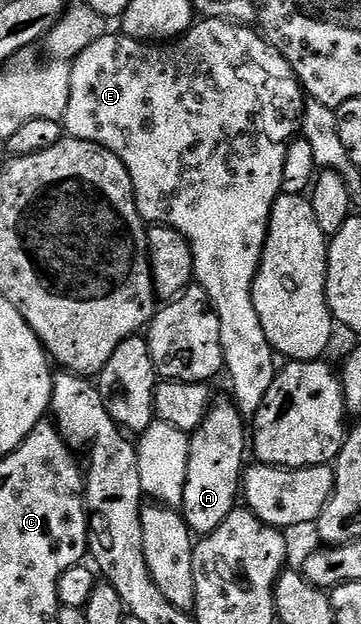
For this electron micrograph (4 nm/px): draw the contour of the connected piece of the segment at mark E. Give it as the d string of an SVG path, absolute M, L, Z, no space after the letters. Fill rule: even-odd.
M202 18L197 21L191 27L190 31L185 36L179 36L177 40L173 42L147 42L145 40L133 40L130 36L123 36L121 34L98 34L93 37L94 40L82 53L79 51L77 55L73 57L70 66L70 93L68 94L68 110L64 117L64 125L66 124L65 135L75 140L83 140L84 142L96 142L100 146L104 146L108 150L112 150L112 154L116 154L116 158L120 158L120 162L124 162L124 166L128 170L128 174L132 178L132 186L134 187L134 197L138 203L138 209L142 215L143 221L150 226L161 226L163 228L171 228L176 230L180 234L184 234L184 238L188 242L188 246L192 246L192 262L194 263L194 280L197 287L204 290L204 294L208 294L208 298L212 302L212 306L216 310L216 314L220 318L220 346L222 347L222 362L224 365L225 375L230 375L230 388L233 399L236 401L239 412L243 417L253 418L260 410L260 406L264 402L264 394L268 394L268 386L272 386L276 375L276 353L273 346L268 342L268 338L264 334L264 326L260 326L260 314L256 314L256 306L254 305L254 279L258 273L258 267L262 261L262 251L266 245L266 235L270 229L270 215L272 214L272 206L278 197L283 195L282 191L282 179L284 178L284 154L286 148L290 145L291 140L295 139L300 132L300 121L302 119L302 109L304 107L304 89L301 84L298 83L298 76L292 70L292 66L286 61L284 57L279 54L270 41L265 36L259 34L253 27L243 26L241 24L232 24L228 20L212 20L209 18Z

